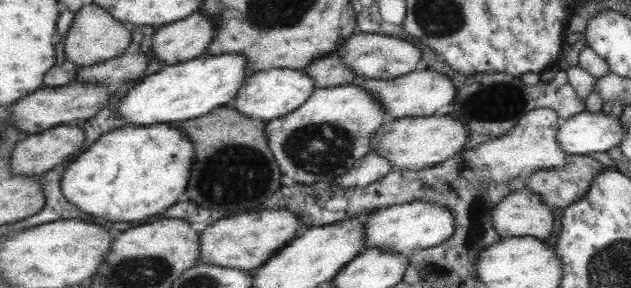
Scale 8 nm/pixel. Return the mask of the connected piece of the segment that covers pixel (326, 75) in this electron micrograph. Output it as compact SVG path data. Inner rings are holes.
M335 55L309 62L303 70L312 77L315 88L341 86L354 80L352 70Z

